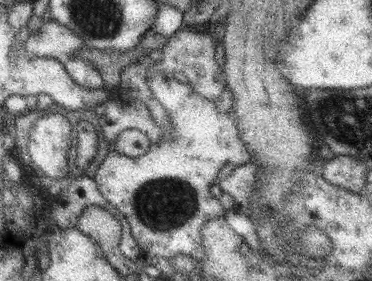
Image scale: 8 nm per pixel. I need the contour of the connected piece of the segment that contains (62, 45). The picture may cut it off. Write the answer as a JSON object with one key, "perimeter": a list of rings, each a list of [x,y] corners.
{"perimeter":[[[45,21],[35,34],[26,39],[24,49],[26,54],[33,54],[33,56],[63,60],[74,57],[75,52],[83,46],[87,47],[83,43],[83,40],[69,28],[54,21]]]}

